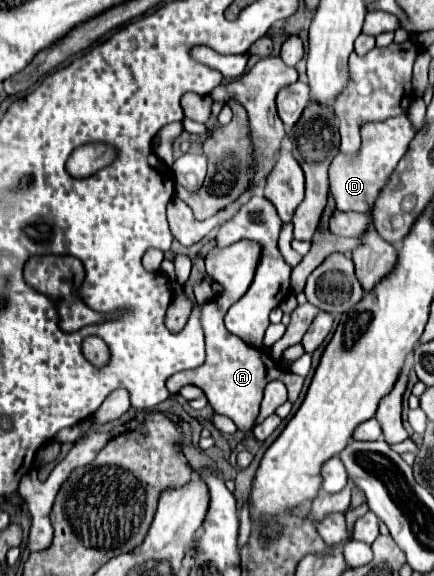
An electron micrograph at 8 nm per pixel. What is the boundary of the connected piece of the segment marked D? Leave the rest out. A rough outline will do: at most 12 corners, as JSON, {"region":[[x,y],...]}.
{"region":[[406,115],[364,123],[360,155],[336,155],[338,211],[372,213],[416,133]]}

